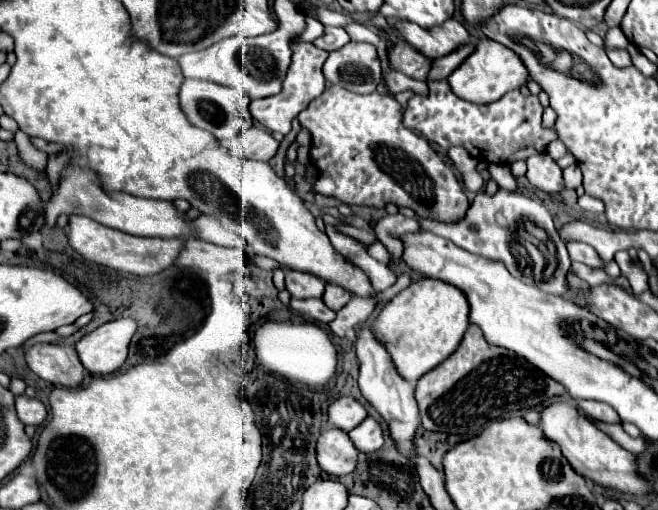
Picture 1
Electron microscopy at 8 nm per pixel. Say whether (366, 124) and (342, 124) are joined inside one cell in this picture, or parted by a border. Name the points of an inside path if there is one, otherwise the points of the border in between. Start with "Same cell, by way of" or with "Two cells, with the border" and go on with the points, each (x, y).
Same cell, by way of (343, 132)

